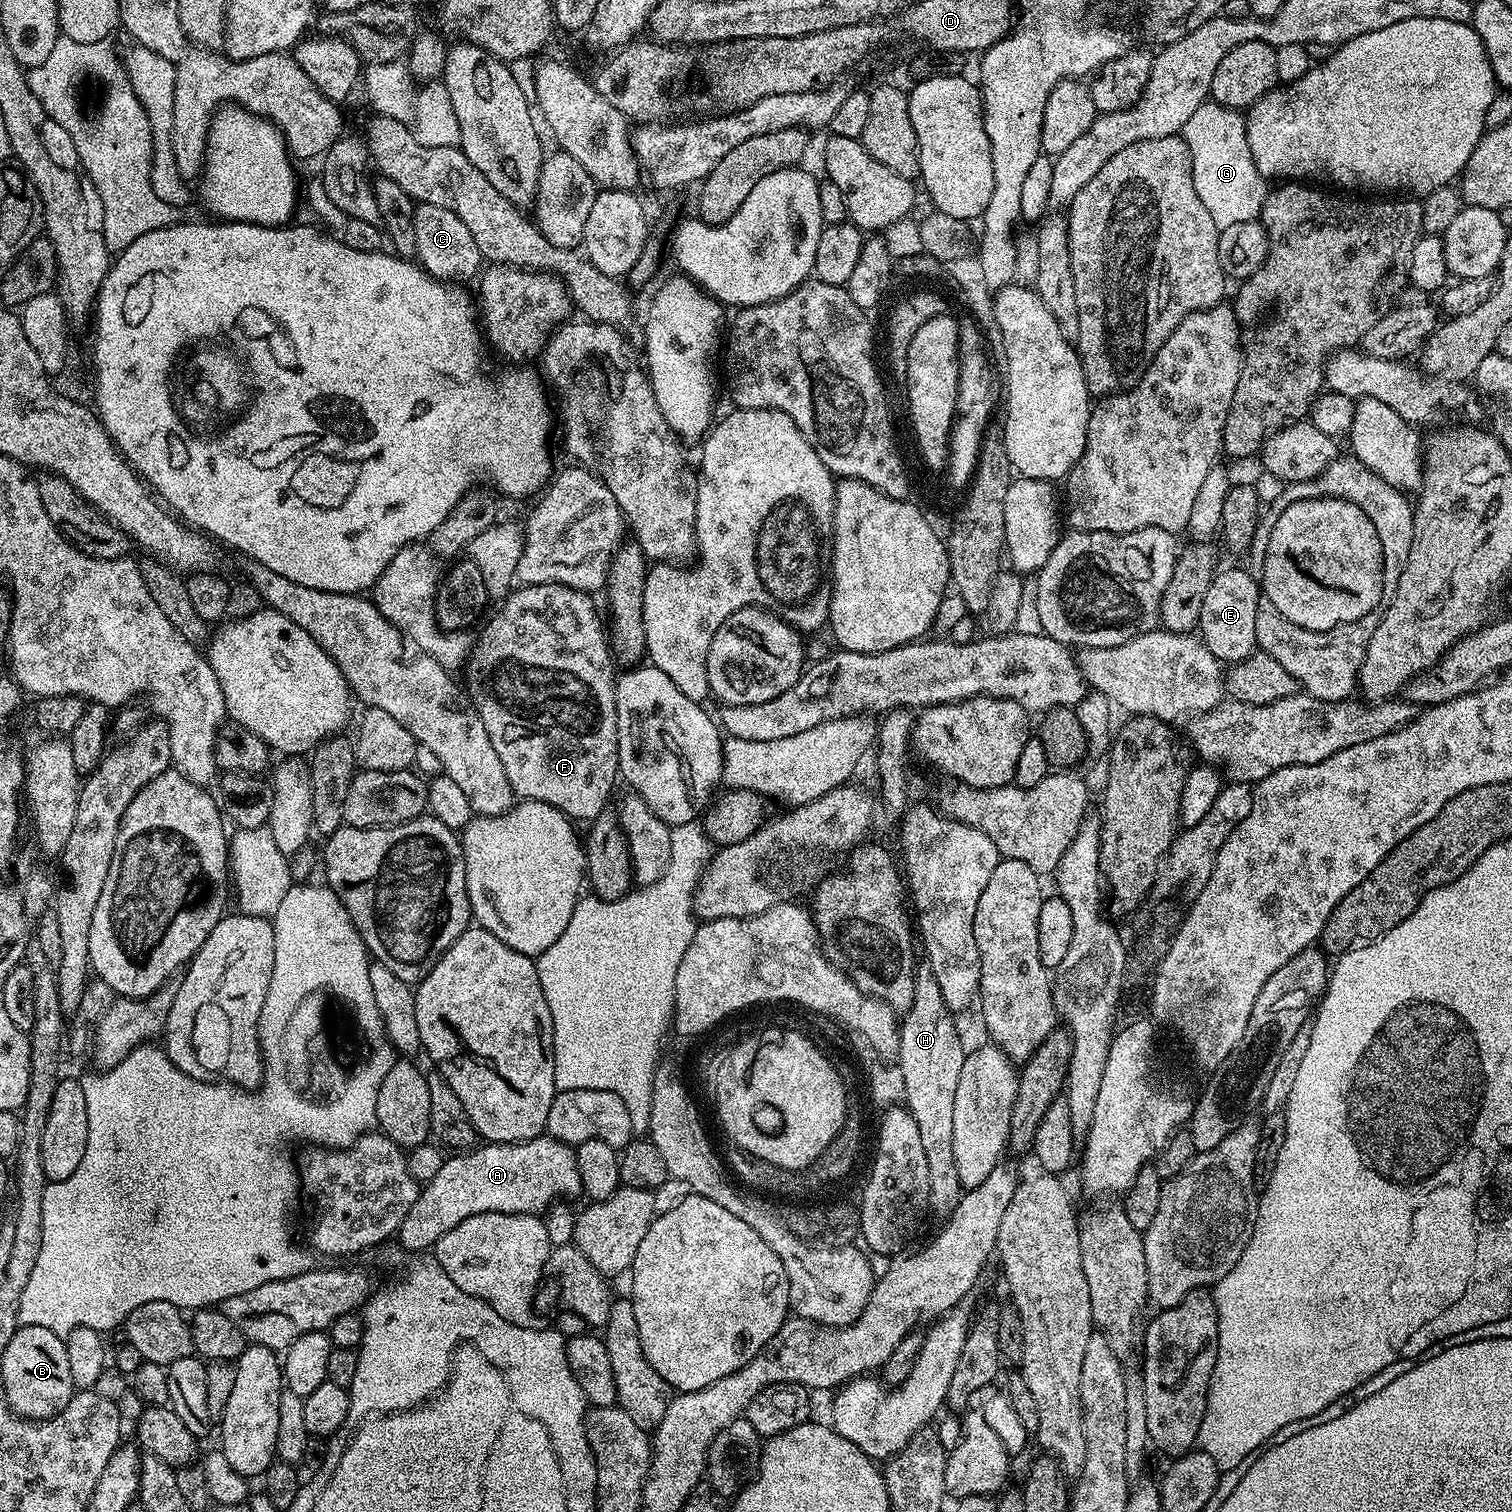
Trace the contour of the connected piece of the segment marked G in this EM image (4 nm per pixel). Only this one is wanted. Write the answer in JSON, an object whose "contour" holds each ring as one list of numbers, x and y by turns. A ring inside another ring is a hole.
{"contour":[[1205,102,1202,106,1198,106,1198,110,1194,110,1190,122,1186,122,1182,133,1192,159,1194,190,1198,190,1198,198,1202,198,1202,206,1206,206,1206,210,1210,210,1210,218,1214,218,1216,227,1219,229,1234,226,1234,222,1246,222,1246,214,1252,212,1252,210,1246,210,1246,186,1266,186,1266,181,1260,175,1256,160,1250,154,1250,142,1244,133,1245,121,1241,117,1240,120,1236,117,1239,115,1232,114,1229,115,1232,117,1225,124,1216,124,1216,115,1221,115,1221,112,1219,104]]}

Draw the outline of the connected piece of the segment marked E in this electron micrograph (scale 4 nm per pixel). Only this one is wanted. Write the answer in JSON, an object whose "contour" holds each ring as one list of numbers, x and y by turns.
{"contour":[[1228,568,1213,575,1210,590,1206,590,1206,598,1202,598,1198,632,1216,660,1231,666,1257,651,1254,618,1258,618,1258,602,1261,599,1262,589,1257,577,1253,573,1251,576,1246,569]]}

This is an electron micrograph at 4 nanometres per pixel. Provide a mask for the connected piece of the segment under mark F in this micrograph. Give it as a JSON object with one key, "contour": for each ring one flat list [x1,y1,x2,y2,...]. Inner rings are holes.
{"contour":[[526,584,517,587,512,590,507,597,505,597,500,608,493,616,492,621,484,628,484,633,481,634,479,640,475,641,475,644,471,647,470,655,466,660,466,673,468,672,468,684,470,686,470,692,472,694,471,707,474,709,477,716,480,717,482,726,486,726,486,734,490,734,490,742,494,742,494,750,498,754,498,759,502,761,502,770,506,770,506,778,510,780,510,786,513,793,517,797,526,800,537,800,538,802,546,802,550,806,554,806,558,811,564,813,569,820,573,822,591,822,596,819,597,816,605,815,606,809,604,808,608,804,608,795,612,792,612,787,615,786,616,780,618,784,618,773,620,771,620,759,618,758,618,730,616,729,616,678,617,673,612,672,612,664,614,665,614,657,612,655,612,649,610,647,609,637,606,635,606,624,600,621,600,616,596,613,596,604,592,601,593,597,586,592,579,592,577,588,571,588,565,584]]}

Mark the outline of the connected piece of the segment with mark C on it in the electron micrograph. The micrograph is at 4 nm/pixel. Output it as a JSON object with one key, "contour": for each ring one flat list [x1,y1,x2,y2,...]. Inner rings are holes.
{"contour":[[417,203,413,210,412,220,416,234,416,258,425,271,436,279,445,282,452,278,464,280,473,278,481,271,484,259,470,229,458,215,443,206]]}

